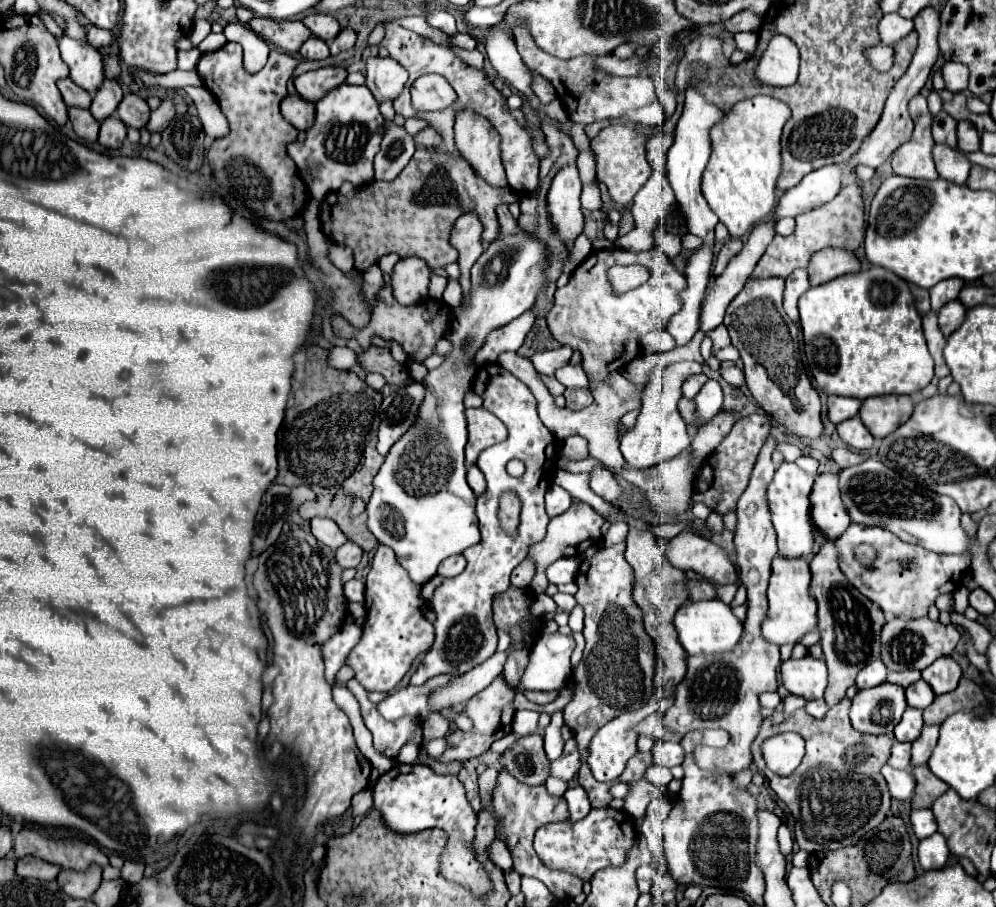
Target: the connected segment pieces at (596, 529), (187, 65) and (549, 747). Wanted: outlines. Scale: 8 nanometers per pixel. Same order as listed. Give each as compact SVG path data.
M584 502L572 504L564 514L560 514L560 516L556 516L556 518L550 520L548 532L546 532L546 536L544 536L544 542L532 544L532 546L530 546L530 552L528 552L528 556L536 560L536 576L534 576L532 584L530 584L530 588L534 590L534 594L542 594L542 592L546 590L546 586L548 586L548 580L546 580L546 576L544 576L546 566L552 564L552 562L556 562L558 558L578 556L578 554L582 554L586 548L594 546L594 544L600 540L600 536L602 536L600 530L602 530L604 522L606 522L606 520L604 520L600 514L596 514L596 512L592 510L592 506L588 506L588 504L584 504Z
M198 48L178 50L178 68L180 68L180 70L194 70L200 56L202 56L202 52L200 52Z
M554 712L550 724L544 730L544 750L546 750L550 760L556 760L562 756L562 750L564 750L564 738L560 732L562 726L564 726L562 712Z

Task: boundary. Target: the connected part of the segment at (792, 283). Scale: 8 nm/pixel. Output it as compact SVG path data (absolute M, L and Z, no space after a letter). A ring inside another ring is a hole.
M794 270L788 278L786 278L786 290L784 290L784 310L790 316L790 320L794 324L798 324L798 308L796 302L798 298L810 288L808 284L808 272L806 270Z

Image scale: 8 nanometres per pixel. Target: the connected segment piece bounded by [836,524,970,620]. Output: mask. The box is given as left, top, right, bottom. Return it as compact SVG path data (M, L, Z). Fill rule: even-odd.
M850 524L850 528L836 540L836 546L840 550L840 568L848 580L856 584L856 588L874 604L878 604L886 614L904 620L926 616L928 608L940 594L956 590L956 584L962 580L962 572L970 566L968 552L962 555L934 554L916 544L902 542L900 538L892 536L892 532L878 526L868 528ZM858 544L872 544L872 548L876 548L876 564L872 568L864 568L864 564L856 560L854 548ZM902 560L908 560L910 564L902 564Z

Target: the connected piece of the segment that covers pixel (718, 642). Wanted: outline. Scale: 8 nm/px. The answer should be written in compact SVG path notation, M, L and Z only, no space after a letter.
M704 600L704 602L688 602L674 616L674 626L678 632L678 640L688 652L688 656L698 654L724 654L732 652L742 636L742 622L732 614L730 606L720 600Z

